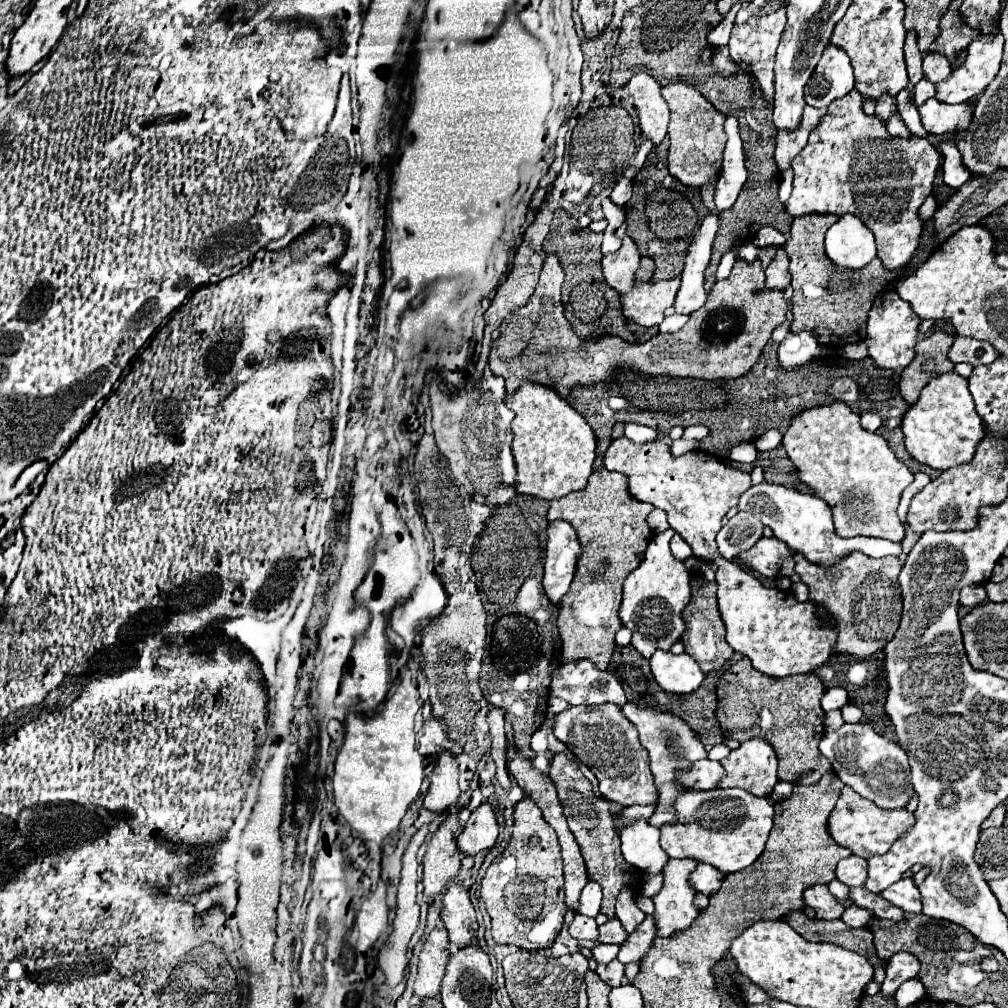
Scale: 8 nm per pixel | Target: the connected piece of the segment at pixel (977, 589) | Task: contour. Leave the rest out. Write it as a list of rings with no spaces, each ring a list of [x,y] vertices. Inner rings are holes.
[[[972,584],[972,586],[966,586],[962,588],[962,594],[960,594],[960,604],[962,606],[980,606],[982,602],[986,602],[988,596],[986,596],[986,588],[982,584]]]

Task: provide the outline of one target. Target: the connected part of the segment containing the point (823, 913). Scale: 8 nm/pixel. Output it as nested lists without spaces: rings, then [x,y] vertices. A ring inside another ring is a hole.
[[[814,886],[804,892],[804,904],[816,910],[816,918],[820,920],[834,920],[840,918],[844,912],[844,906],[840,900],[828,890],[828,886]]]

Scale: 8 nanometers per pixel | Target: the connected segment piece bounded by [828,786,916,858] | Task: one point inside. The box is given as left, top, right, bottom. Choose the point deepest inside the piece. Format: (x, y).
(857, 823)

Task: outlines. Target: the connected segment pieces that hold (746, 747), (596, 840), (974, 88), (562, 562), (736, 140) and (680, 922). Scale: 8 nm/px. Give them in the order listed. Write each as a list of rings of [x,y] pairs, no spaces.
[[[752,738],[742,742],[740,748],[732,750],[720,764],[726,768],[720,788],[742,788],[754,796],[770,796],[778,782],[774,748],[770,748],[766,740]]]
[[[564,752],[556,754],[552,764],[550,764],[550,780],[554,782],[556,790],[558,790],[558,798],[564,806],[564,816],[568,818],[568,826],[572,830],[572,834],[576,836],[576,842],[580,844],[586,868],[588,868],[588,876],[590,880],[596,880],[602,886],[604,892],[604,900],[602,900],[602,914],[606,914],[608,918],[614,916],[614,900],[618,896],[618,892],[624,886],[632,886],[634,890],[640,888],[640,880],[634,880],[634,868],[630,868],[630,864],[624,862],[624,856],[620,852],[620,844],[618,844],[618,836],[614,830],[614,822],[612,822],[612,812],[610,812],[610,802],[602,796],[596,796],[592,790],[590,780],[580,772],[578,764],[572,762]]]
[[[982,36],[970,42],[966,62],[952,72],[946,82],[936,84],[936,98],[948,104],[966,102],[976,94],[982,94],[984,88],[998,74],[1002,62],[1004,36]]]
[[[566,520],[550,522],[544,560],[544,592],[554,604],[568,592],[580,554],[582,548],[574,526]]]
[[[726,118],[724,132],[728,136],[726,140],[726,150],[724,150],[724,164],[716,182],[716,210],[726,210],[730,208],[744,182],[746,182],[746,168],[744,168],[744,150],[742,150],[742,140],[738,134],[738,122],[736,118]]]
[[[674,860],[668,862],[662,870],[664,874],[664,888],[652,898],[654,900],[654,918],[656,918],[656,926],[658,926],[658,936],[672,936],[674,932],[686,930],[698,916],[698,908],[694,906],[692,898],[694,898],[694,888],[690,888],[690,872],[694,872],[694,868],[698,866],[696,860]]]

